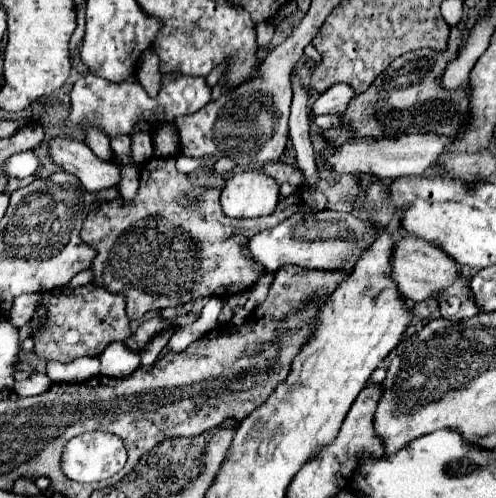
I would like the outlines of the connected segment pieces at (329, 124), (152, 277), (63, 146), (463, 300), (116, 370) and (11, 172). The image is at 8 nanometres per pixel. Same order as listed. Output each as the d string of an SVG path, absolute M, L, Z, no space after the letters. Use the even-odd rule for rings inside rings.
M322 115L314 118L315 125L322 130L327 130L328 128L336 128L340 123L338 115Z
M174 158L146 160L134 202L128 204L124 198L116 198L96 204L82 224L80 238L96 250L96 258L90 264L94 274L92 284L102 284L108 292L124 294L130 320L142 318L150 310L186 304L200 296L218 294L224 298L226 292L232 296L248 290L262 272L262 266L246 254L246 240L250 236L280 224L296 212L318 212L326 206L322 192L298 190L288 198L280 198L274 214L244 220L244 228L234 228L218 208L216 194L220 190L206 190L196 186L190 176L180 174ZM184 196L190 200L188 206L180 202Z
M58 136L50 140L50 154L56 164L74 174L88 192L120 186L120 164L100 160L84 142Z
M410 234L400 240L394 248L394 260L392 260L392 274L394 280L398 282L400 292L412 300L412 302L422 302L426 298L436 298L440 304L440 314L448 320L462 320L462 318L472 318L480 310L474 304L474 296L470 290L470 282L464 278L460 264L450 258L442 248Z
M124 342L110 344L110 348L106 348L106 352L102 352L98 358L102 364L100 372L112 378L126 378L140 368L140 356L136 352L130 352Z
M32 150L20 152L18 156L12 156L10 160L6 160L6 172L8 176L14 176L14 178L32 176L40 166L42 166L42 160Z

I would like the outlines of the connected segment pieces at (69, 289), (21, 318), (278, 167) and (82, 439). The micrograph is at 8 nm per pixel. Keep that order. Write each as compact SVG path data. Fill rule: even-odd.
M84 270L84 272L76 274L76 276L72 278L72 282L70 282L68 286L64 286L64 288L62 288L62 292L64 292L64 294L72 294L76 288L86 286L88 282L90 282L90 272L88 272L88 270Z
M34 292L34 294L22 294L22 296L14 298L14 308L12 308L8 320L16 328L22 328L26 322L32 320L42 296L44 296L44 292Z
M274 160L274 162L268 162L264 166L264 172L268 176L272 176L278 184L282 182L288 182L288 184L294 184L294 186L300 186L300 172L294 164L286 164L286 162L280 162L280 160Z
M94 430L76 436L74 440L70 440L70 444L66 444L66 452L62 456L62 470L74 482L98 482L112 478L116 472L120 472L126 464L126 458L128 458L126 448L116 434Z

